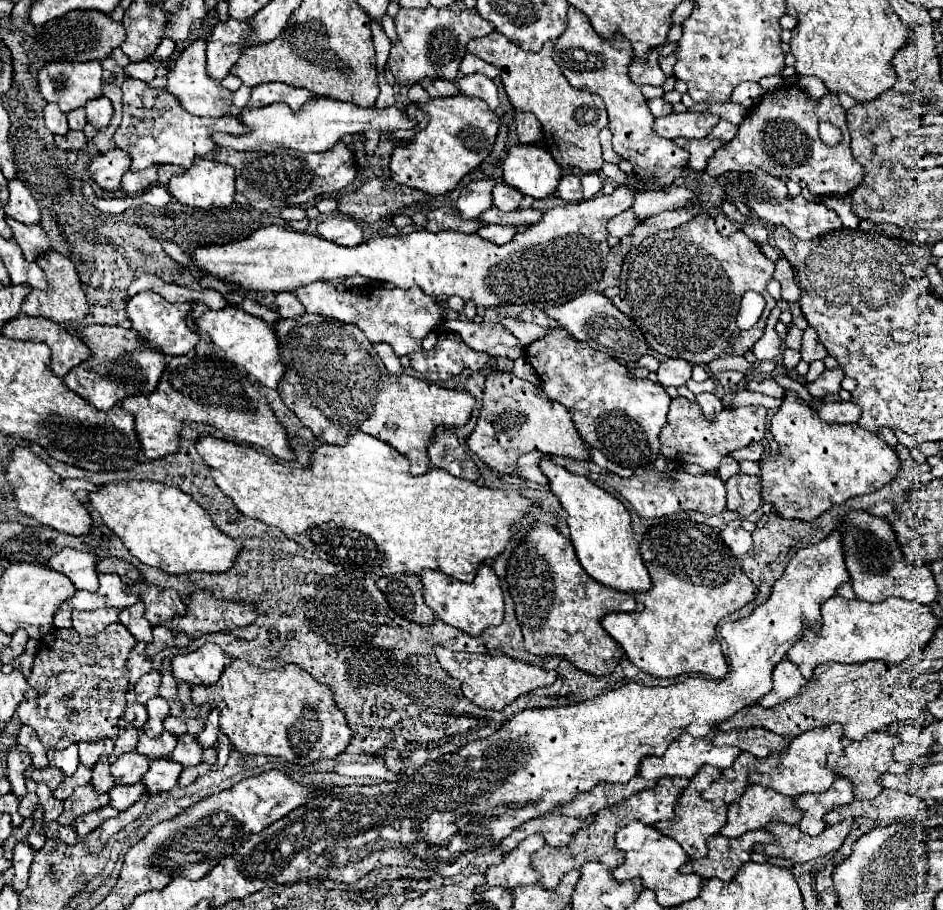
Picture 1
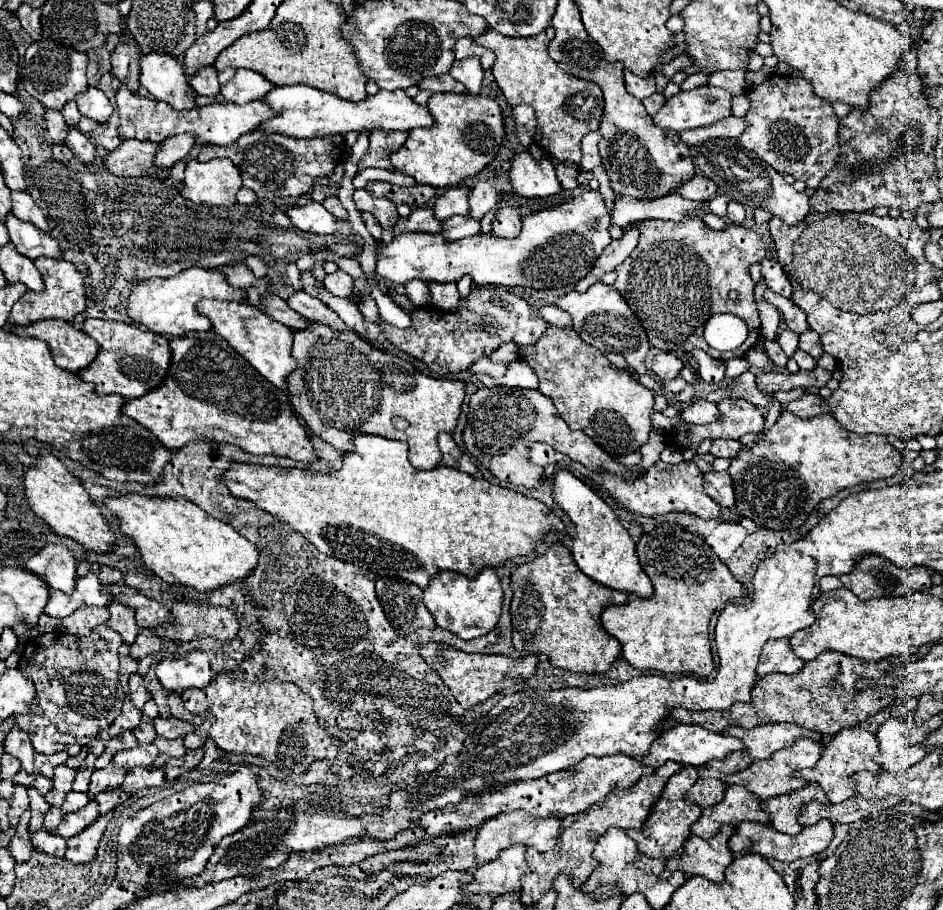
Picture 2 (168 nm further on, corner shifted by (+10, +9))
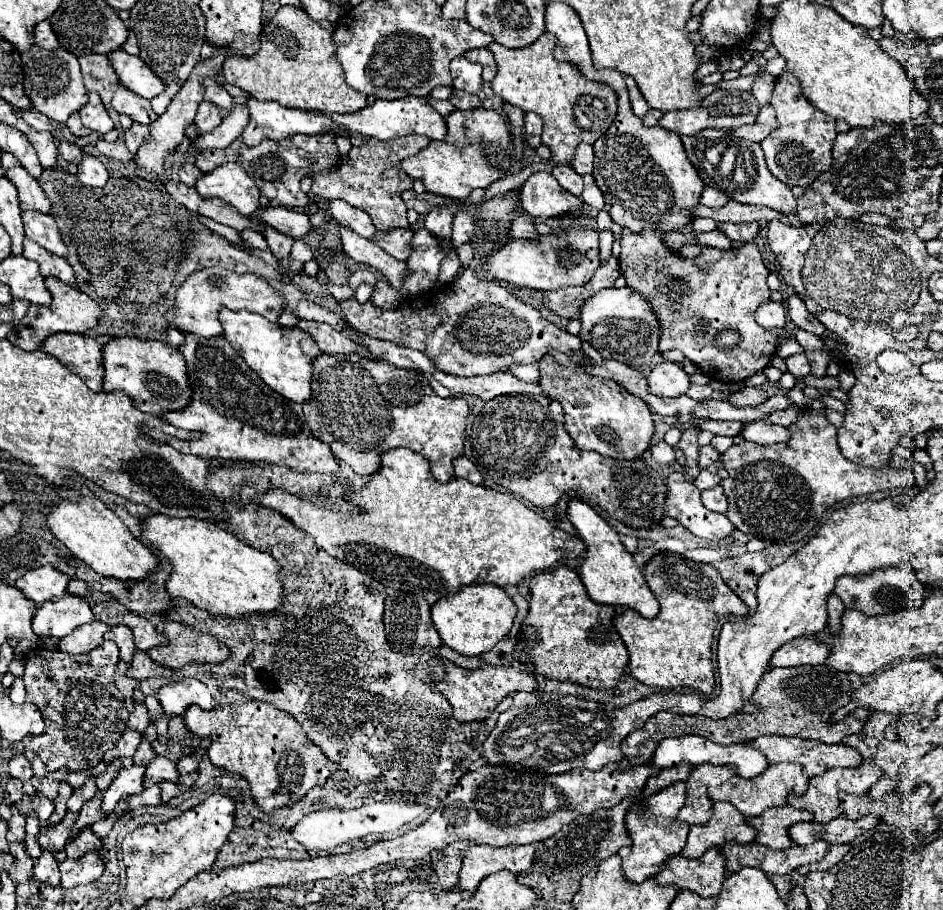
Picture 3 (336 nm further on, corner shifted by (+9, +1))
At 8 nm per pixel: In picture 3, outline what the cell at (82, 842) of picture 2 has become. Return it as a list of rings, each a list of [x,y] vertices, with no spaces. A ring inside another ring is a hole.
[[[66,859],[64,863],[60,863],[60,875],[62,875],[60,885],[70,889],[70,887],[76,887],[80,883],[96,881],[100,877],[100,869],[94,863],[82,863],[82,861]]]

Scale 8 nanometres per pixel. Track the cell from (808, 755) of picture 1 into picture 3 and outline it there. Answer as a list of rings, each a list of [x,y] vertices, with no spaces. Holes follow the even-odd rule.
[[[776,763],[776,765],[770,765],[762,775],[758,775],[754,779],[742,779],[742,777],[734,775],[724,785],[710,787],[706,793],[708,793],[708,797],[712,801],[728,801],[728,803],[732,803],[744,817],[756,817],[768,807],[782,807],[790,793],[802,795],[806,789],[808,789],[808,777],[800,769],[800,765]]]

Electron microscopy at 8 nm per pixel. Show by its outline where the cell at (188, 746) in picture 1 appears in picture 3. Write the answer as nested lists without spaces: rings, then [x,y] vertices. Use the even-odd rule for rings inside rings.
[[[156,757],[148,767],[146,767],[146,775],[144,775],[144,787],[154,785],[154,783],[162,783],[162,781],[170,781],[176,783],[178,781],[178,771],[176,771],[176,763],[166,759],[166,757]]]

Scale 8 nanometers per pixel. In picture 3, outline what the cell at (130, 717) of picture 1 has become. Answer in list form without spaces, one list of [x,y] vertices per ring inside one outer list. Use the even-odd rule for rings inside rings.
[[[126,729],[120,737],[120,741],[114,745],[114,749],[110,749],[108,753],[104,753],[104,763],[110,763],[112,759],[122,759],[122,757],[132,757],[140,745],[142,737],[140,733]]]

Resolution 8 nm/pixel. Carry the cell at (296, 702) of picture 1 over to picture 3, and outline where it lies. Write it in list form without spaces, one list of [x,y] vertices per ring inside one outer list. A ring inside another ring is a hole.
[[[248,701],[244,705],[222,705],[212,711],[190,707],[184,713],[184,723],[194,737],[208,737],[212,741],[208,749],[212,765],[244,777],[254,803],[268,815],[274,809],[292,807],[312,787],[322,787],[338,769],[306,737],[298,721],[270,703]]]

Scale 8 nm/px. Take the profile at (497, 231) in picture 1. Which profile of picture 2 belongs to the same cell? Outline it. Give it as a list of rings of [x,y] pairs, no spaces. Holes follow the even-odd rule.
[[[503,207],[497,209],[495,217],[493,217],[493,233],[497,237],[517,237],[521,233],[521,215],[517,213],[515,207]]]

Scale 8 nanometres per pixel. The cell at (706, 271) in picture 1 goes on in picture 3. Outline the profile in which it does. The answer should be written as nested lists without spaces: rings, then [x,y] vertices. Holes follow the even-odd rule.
[[[624,229],[620,245],[620,271],[626,277],[628,287],[644,295],[660,319],[660,353],[680,349],[710,379],[738,383],[768,367],[780,341],[792,337],[786,327],[764,329],[754,321],[756,309],[770,301],[770,289],[766,285],[770,271],[762,263],[760,251],[754,243],[746,243],[730,251],[704,247],[700,257],[682,259],[662,243],[662,233],[630,233]],[[702,265],[708,269],[706,273],[700,271]],[[702,317],[708,317],[708,329],[704,335],[694,335],[694,329]],[[726,329],[740,335],[738,345],[732,349],[720,349],[716,345],[716,335]]]

